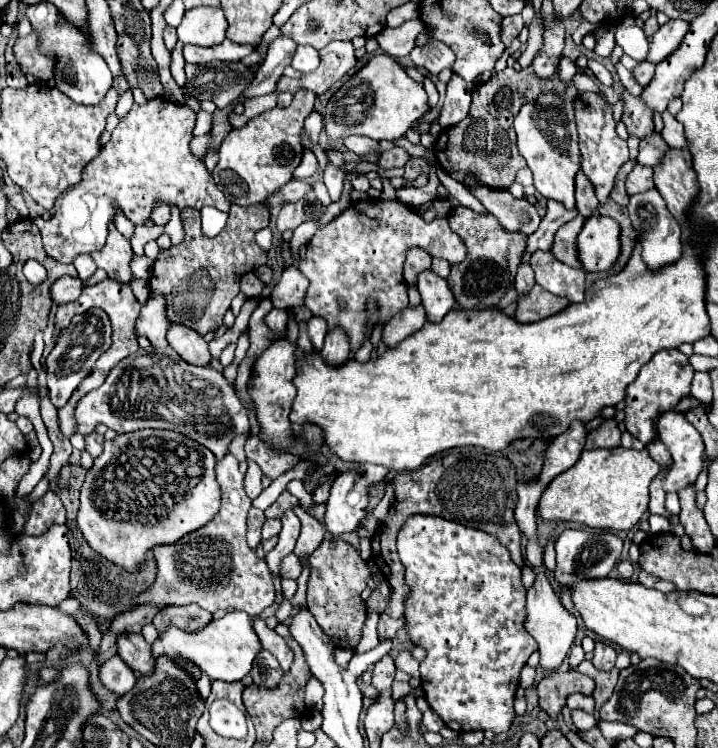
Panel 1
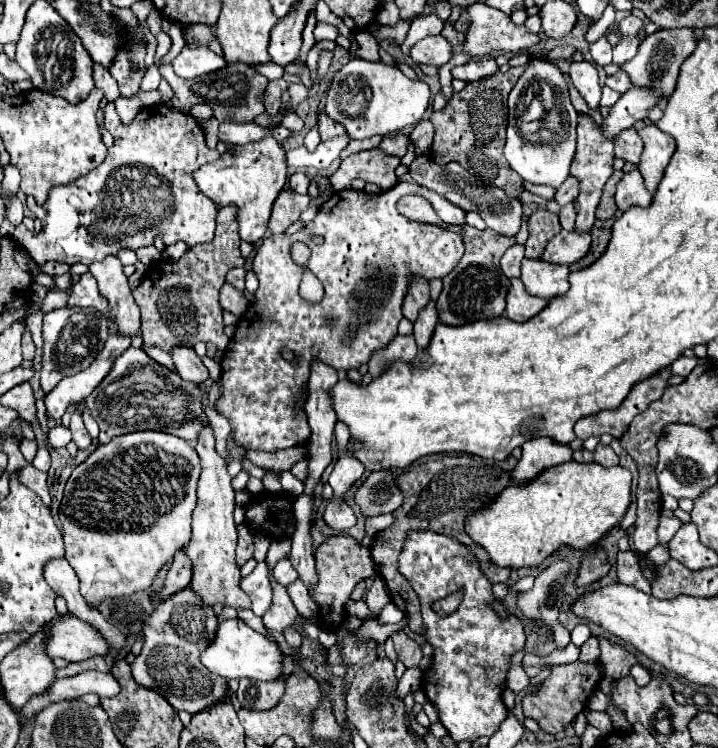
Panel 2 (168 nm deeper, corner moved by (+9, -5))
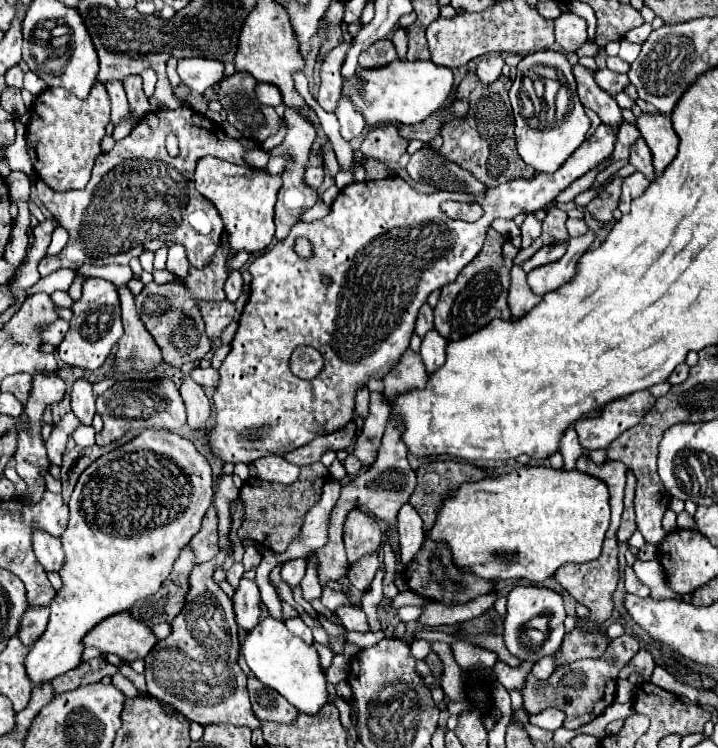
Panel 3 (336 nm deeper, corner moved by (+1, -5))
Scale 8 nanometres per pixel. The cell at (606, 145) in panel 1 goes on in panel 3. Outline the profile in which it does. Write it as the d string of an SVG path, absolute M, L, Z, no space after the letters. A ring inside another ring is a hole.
M588 228L586 234L568 240L568 250L562 256L562 260L556 260L552 264L544 264L540 268L530 270L528 286L532 288L532 292L544 296L552 290L558 290L560 286L568 284L568 280L572 280L572 276L576 274L576 264L578 264L580 256L584 252L588 252L588 248L592 246L594 240L596 240L596 232L592 228Z

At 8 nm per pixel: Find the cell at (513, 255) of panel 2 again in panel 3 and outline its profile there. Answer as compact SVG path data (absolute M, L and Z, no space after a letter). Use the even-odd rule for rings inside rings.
M532 214L524 220L524 224L522 224L522 248L528 248L540 236L540 228L542 228L542 224Z

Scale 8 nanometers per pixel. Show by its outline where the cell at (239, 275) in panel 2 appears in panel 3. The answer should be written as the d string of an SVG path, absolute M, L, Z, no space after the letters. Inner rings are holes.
M232 270L232 272L230 272L230 278L228 278L226 286L224 286L228 300L232 300L232 302L238 300L238 296L242 294L242 284L244 284L244 280L242 280L240 270Z

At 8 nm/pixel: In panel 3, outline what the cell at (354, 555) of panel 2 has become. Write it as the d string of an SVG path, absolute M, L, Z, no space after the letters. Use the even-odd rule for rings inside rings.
M352 510L344 524L344 542L348 562L356 564L364 556L370 556L380 550L382 546L380 524L374 518L362 514L360 510Z

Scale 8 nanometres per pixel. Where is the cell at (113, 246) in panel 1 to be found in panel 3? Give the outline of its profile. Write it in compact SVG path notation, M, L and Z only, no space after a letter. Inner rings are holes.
M118 286L118 298L122 306L124 334L118 340L116 370L118 372L148 370L160 364L162 362L160 348L140 318L140 312L134 302L134 294L128 290L128 286Z

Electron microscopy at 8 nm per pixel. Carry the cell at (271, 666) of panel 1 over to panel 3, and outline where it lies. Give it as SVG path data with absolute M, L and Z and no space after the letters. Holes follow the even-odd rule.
M248 678L248 696L252 702L252 712L258 720L274 720L274 722L292 722L296 718L296 708L288 704L280 694L272 692L266 684L260 684L256 678Z

